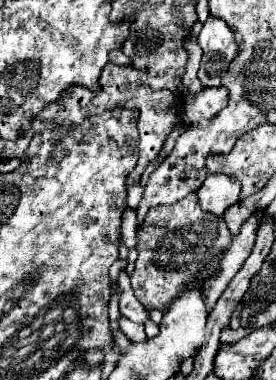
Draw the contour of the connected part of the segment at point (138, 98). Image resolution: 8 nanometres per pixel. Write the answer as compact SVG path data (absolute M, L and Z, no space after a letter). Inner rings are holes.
M108 64L104 68L104 72L101 72L98 86L96 86L94 91L80 86L71 87L62 98L44 109L44 116L36 116L36 120L32 122L34 134L42 128L42 120L44 118L45 124L46 122L56 122L56 124L73 126L74 124L80 124L88 116L99 114L104 110L112 110L115 107L140 110L140 116L138 116L138 124L140 124L140 158L138 158L136 168L128 176L128 186L132 186L132 184L136 184L140 180L140 176L144 174L146 166L158 156L166 136L172 130L170 124L174 126L178 122L180 112L182 112L182 98L180 96L172 94L170 90L150 90L150 86L146 82L146 74L136 70L134 66ZM148 148L152 148L152 152L148 152ZM154 148L158 148L158 150L154 150Z

